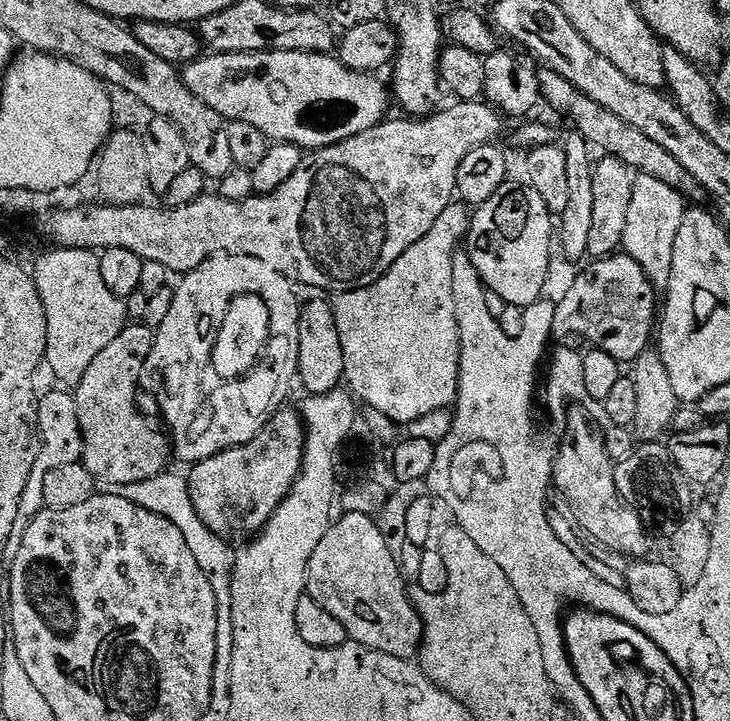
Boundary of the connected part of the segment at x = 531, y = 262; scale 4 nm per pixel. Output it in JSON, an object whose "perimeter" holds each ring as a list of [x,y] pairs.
{"perimeter":[[[510,184],[496,190],[489,198],[481,201],[471,215],[470,229],[463,238],[459,248],[450,248],[450,256],[454,258],[456,251],[470,260],[472,267],[478,272],[487,291],[492,291],[508,304],[528,308],[541,299],[546,288],[548,263],[552,252],[552,237],[554,235],[554,218],[548,213],[549,203],[537,191],[524,191],[510,187]]]}

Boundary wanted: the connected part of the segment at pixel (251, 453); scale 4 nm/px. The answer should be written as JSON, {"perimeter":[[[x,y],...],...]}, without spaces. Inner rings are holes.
{"perimeter":[[[280,408],[271,413],[261,423],[253,434],[252,439],[244,445],[229,444],[221,448],[205,459],[196,462],[192,473],[186,476],[188,497],[192,499],[192,505],[200,515],[205,525],[216,536],[231,538],[240,536],[250,529],[259,530],[267,524],[272,511],[277,508],[299,475],[304,461],[304,441],[306,439],[306,425],[301,413],[292,408]]]}

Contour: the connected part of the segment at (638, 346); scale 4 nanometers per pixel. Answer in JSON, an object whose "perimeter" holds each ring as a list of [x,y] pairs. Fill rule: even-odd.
{"perimeter":[[[617,252],[614,256],[592,263],[588,270],[592,274],[603,276],[606,280],[606,293],[603,294],[603,280],[598,278],[594,282],[596,287],[592,286],[588,291],[581,292],[580,302],[584,306],[578,304],[569,308],[563,302],[557,303],[551,329],[557,333],[560,331],[566,334],[572,332],[583,334],[590,340],[591,345],[617,358],[630,354],[643,355],[649,347],[648,340],[651,334],[653,337],[658,314],[658,296],[656,300],[649,273],[623,252]],[[590,295],[593,298],[593,305],[588,307],[586,305],[590,302]]]}

